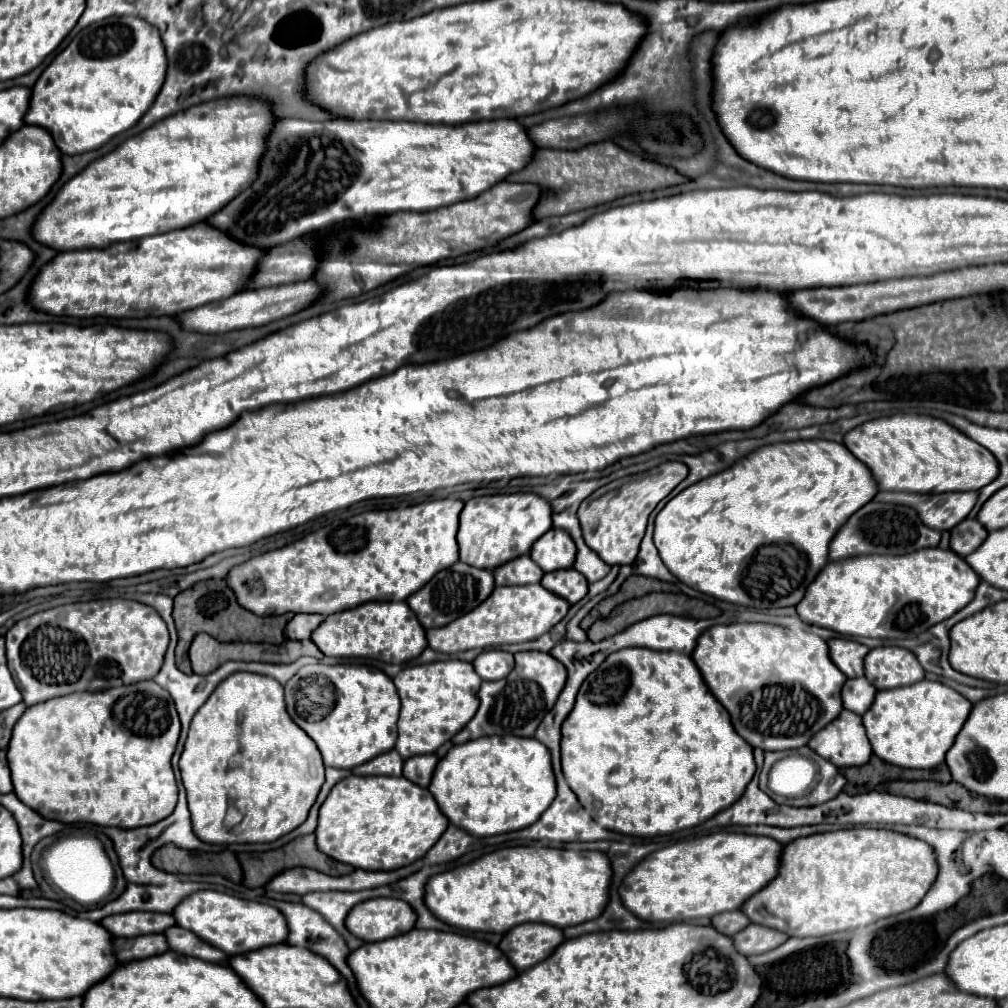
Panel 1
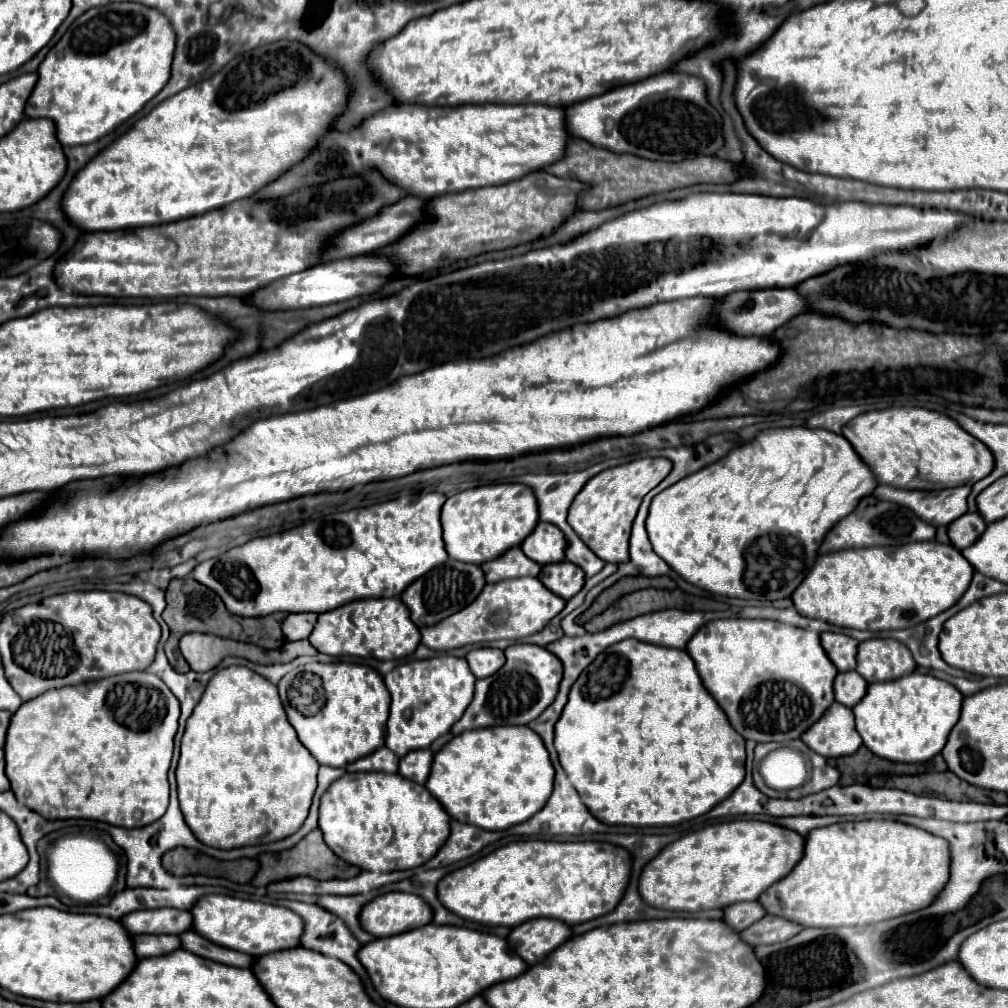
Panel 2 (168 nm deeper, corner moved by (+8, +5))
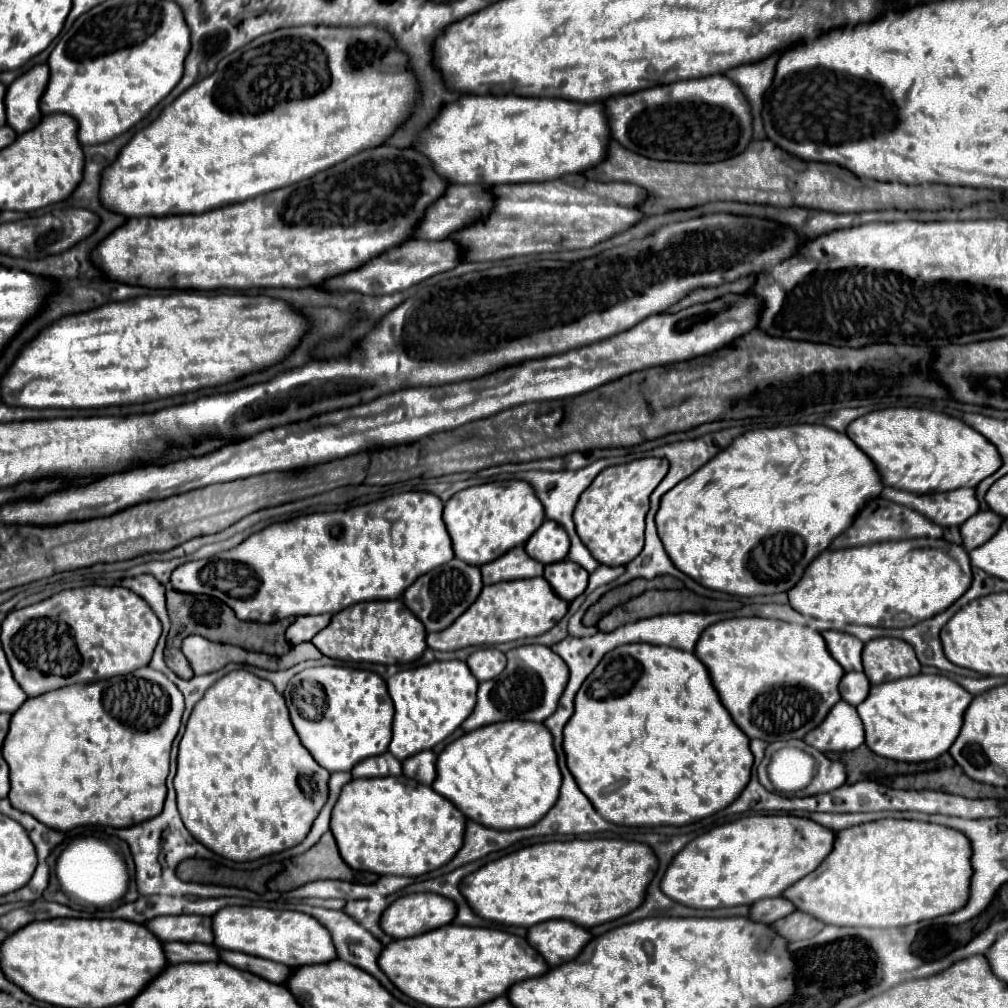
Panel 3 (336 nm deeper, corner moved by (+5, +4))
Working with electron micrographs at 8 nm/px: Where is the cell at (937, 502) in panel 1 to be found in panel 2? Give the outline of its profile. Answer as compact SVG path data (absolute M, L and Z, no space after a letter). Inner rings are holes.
M878 485L874 497L884 501L894 501L912 509L922 521L940 527L948 525L966 513L966 499L970 495L970 485L942 489L942 491L904 491L888 485Z

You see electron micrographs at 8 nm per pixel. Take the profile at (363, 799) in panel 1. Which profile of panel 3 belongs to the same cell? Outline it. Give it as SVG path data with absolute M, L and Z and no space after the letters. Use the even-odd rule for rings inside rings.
M405 776L389 778L361 778L351 780L343 786L341 796L331 814L331 832L337 838L341 858L353 870L367 870L375 874L393 874L393 876L423 876L431 870L441 868L453 860L463 846L467 818L457 810L453 802L441 798L431 786L413 782Z

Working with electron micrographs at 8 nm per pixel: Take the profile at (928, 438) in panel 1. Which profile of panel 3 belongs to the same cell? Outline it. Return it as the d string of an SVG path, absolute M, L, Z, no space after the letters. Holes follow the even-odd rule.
M885 408L869 412L847 426L845 432L877 466L885 486L927 494L929 490L975 488L983 478L1001 466L997 448L959 418L921 410L921 408Z

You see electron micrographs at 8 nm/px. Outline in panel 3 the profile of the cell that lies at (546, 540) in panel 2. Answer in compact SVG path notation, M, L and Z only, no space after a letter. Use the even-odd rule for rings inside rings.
M545 520L541 528L525 542L525 552L541 564L559 562L569 552L569 536L557 522Z

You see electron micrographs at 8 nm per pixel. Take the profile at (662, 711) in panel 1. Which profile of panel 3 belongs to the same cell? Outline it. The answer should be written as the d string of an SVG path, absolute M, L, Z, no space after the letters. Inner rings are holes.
M625 644L625 646L615 648L609 654L605 654L605 658L599 662L599 666L587 676L587 680L579 688L579 692L575 696L575 714L567 722L563 736L565 736L563 748L567 754L567 766L577 780L577 786L591 800L595 810L605 820L619 824L619 826L665 826L665 824L667 826L685 826L685 824L703 820L707 816L713 816L715 812L729 806L741 794L741 790L749 782L751 766L753 766L749 738L745 736L745 732L739 730L739 726L733 722L731 714L721 704L721 698L711 684L707 666L695 656L695 652L685 652L685 650L667 648L667 646Z

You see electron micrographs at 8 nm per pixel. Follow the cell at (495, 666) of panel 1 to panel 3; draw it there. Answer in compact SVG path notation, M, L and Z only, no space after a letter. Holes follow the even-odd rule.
M481 648L481 650L475 650L467 658L467 666L469 666L469 670L473 672L473 676L479 682L491 680L497 674L501 674L503 668L505 668L505 664L507 664L507 658L497 648Z

